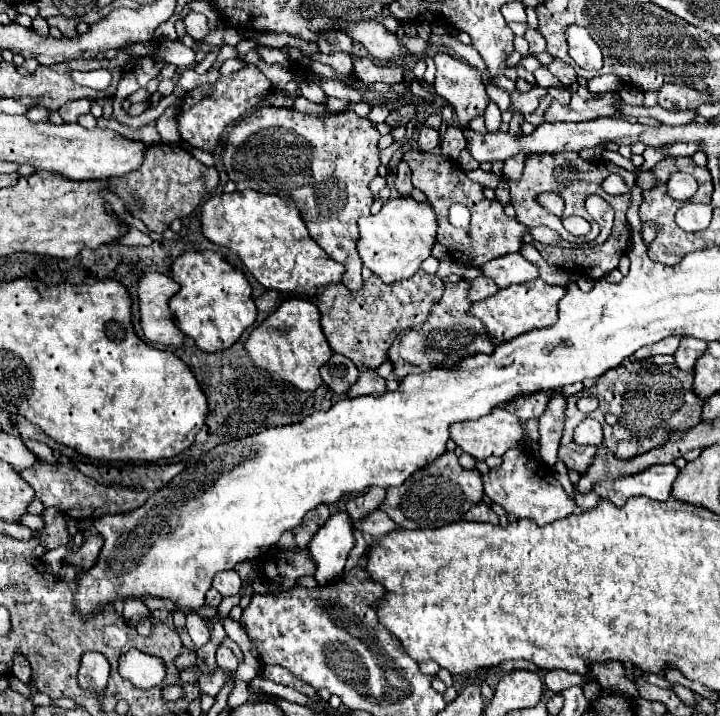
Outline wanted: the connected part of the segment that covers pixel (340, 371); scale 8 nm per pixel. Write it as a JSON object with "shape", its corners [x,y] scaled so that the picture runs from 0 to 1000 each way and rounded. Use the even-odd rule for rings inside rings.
{"shape":[[[463,494],[457,506],[446,514],[446,528],[463,547],[482,547],[496,534],[499,517],[485,500]]]}

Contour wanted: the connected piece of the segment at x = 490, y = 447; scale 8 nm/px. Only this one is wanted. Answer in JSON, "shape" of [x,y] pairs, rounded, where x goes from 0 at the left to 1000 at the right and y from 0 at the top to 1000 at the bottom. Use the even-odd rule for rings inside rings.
{"shape":[[[685,570],[665,587],[646,587],[624,595],[626,615],[643,631],[674,642],[676,637],[699,637],[713,620],[729,612],[724,587],[701,570]]]}

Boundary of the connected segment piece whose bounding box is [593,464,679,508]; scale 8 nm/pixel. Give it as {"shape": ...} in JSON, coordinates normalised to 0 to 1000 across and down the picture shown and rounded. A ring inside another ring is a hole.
{"shape":[[[913,648],[882,665],[871,665],[840,676],[826,676],[824,684],[835,696],[843,696],[860,709],[865,709],[868,701],[879,693],[899,693],[904,698],[921,701],[929,696],[929,684],[940,665],[943,665],[943,654],[938,648],[924,648],[924,651]]]}

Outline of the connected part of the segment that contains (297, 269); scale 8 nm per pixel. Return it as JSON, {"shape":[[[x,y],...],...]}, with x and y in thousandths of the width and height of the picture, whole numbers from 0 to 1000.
{"shape":[[[338,265],[296,274],[279,293],[279,318],[296,341],[326,349],[354,391],[374,405],[435,416],[443,399],[474,397],[479,383],[479,372],[457,360],[440,338],[432,335],[415,291],[379,271]]]}

